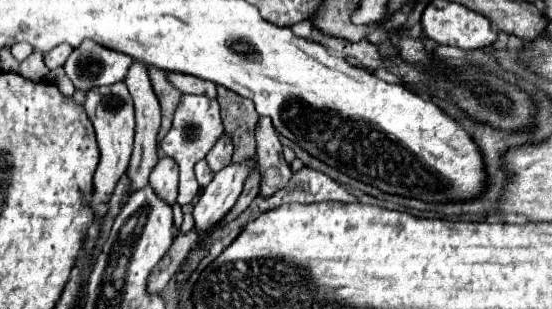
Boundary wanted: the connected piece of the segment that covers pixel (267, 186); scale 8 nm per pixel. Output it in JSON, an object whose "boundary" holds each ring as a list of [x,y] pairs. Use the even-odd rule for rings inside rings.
{"boundary":[[[261,117],[255,127],[257,161],[261,173],[261,195],[273,195],[283,189],[291,177],[291,167],[283,159],[283,147],[271,119]]]}

